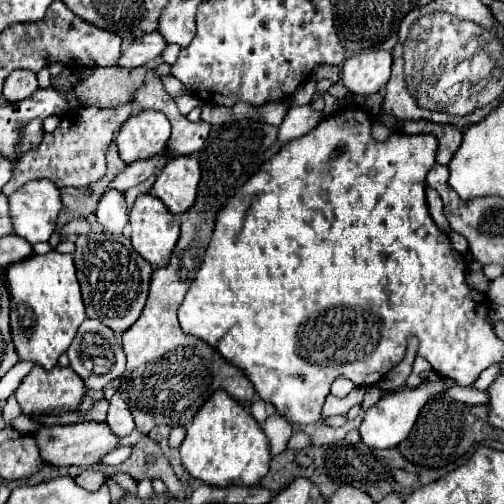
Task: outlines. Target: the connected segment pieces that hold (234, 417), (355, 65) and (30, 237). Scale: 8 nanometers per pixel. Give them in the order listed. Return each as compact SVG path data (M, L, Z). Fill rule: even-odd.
M213 393L203 409L193 417L187 437L181 443L181 463L187 473L207 485L229 487L229 485L257 485L269 471L269 441L259 429L251 413L243 409L239 401L229 393Z
M381 49L353 55L343 63L341 81L353 95L373 95L387 85L391 61L391 53Z
M29 181L9 195L9 215L13 233L31 245L49 241L61 211L61 197L51 181Z

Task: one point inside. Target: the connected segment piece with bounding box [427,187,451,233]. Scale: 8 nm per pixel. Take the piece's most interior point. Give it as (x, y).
(433, 200)

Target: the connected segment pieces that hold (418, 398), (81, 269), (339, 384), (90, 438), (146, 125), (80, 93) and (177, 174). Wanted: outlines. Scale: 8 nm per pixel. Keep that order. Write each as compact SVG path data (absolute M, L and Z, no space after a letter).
M437 379L437 383L421 383L419 387L415 389L409 389L409 387L403 387L399 391L391 391L391 393L385 393L383 399L379 403L375 403L367 413L365 413L365 419L359 427L359 433L361 433L361 441L371 447L371 449L391 449L391 447L397 447L411 431L411 427L415 425L415 419L421 411L421 407L425 405L425 401L435 395L435 393L443 393L447 391L447 383L445 379Z
M93 231L89 235L79 235L75 241L73 261L87 317L103 321L113 331L119 333L127 331L137 321L145 305L149 291L149 277L153 273L151 263L145 261L131 247L131 241L127 237L113 235L109 231Z
M337 379L337 381L333 383L333 387L331 387L331 395L335 395L335 397L343 399L343 397L347 397L347 395L349 395L349 391L351 391L351 389L353 389L351 381L345 381L345 379Z
M75 423L75 425L51 425L51 427L41 427L26 433L35 437L39 449L41 449L41 459L43 463L51 465L51 467L89 467L93 463L99 463L99 459L113 451L119 443L119 437L115 437L111 433L111 429L105 423Z
M141 111L121 125L121 131L115 139L119 157L125 163L139 159L149 159L165 151L165 141L169 141L171 125L163 113Z
M97 67L93 75L79 81L73 91L79 103L91 103L103 109L115 109L133 99L133 93L143 85L145 69L117 69L117 67Z
M171 157L157 175L153 189L155 195L167 205L167 209L179 215L191 209L191 205L195 203L199 181L201 169L197 157Z

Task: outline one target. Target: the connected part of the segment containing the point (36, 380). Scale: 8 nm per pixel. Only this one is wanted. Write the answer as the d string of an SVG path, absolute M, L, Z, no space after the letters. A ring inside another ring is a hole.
M37 365L23 379L23 383L19 385L19 389L15 393L23 413L27 413L27 415L39 415L39 413L61 415L61 413L73 411L73 409L79 407L83 395L85 395L85 385L83 385L81 377L77 377L77 373L73 373L71 367L67 367L67 369L55 367L51 371L45 371L41 367L37 367Z

